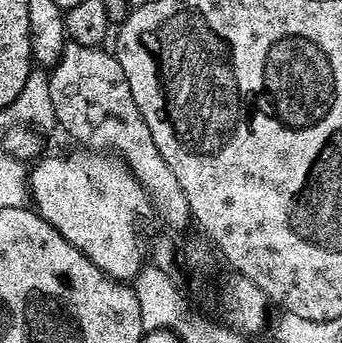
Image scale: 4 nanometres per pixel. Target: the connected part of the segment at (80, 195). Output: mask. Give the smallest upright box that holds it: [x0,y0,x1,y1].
[28,148,154,283]

